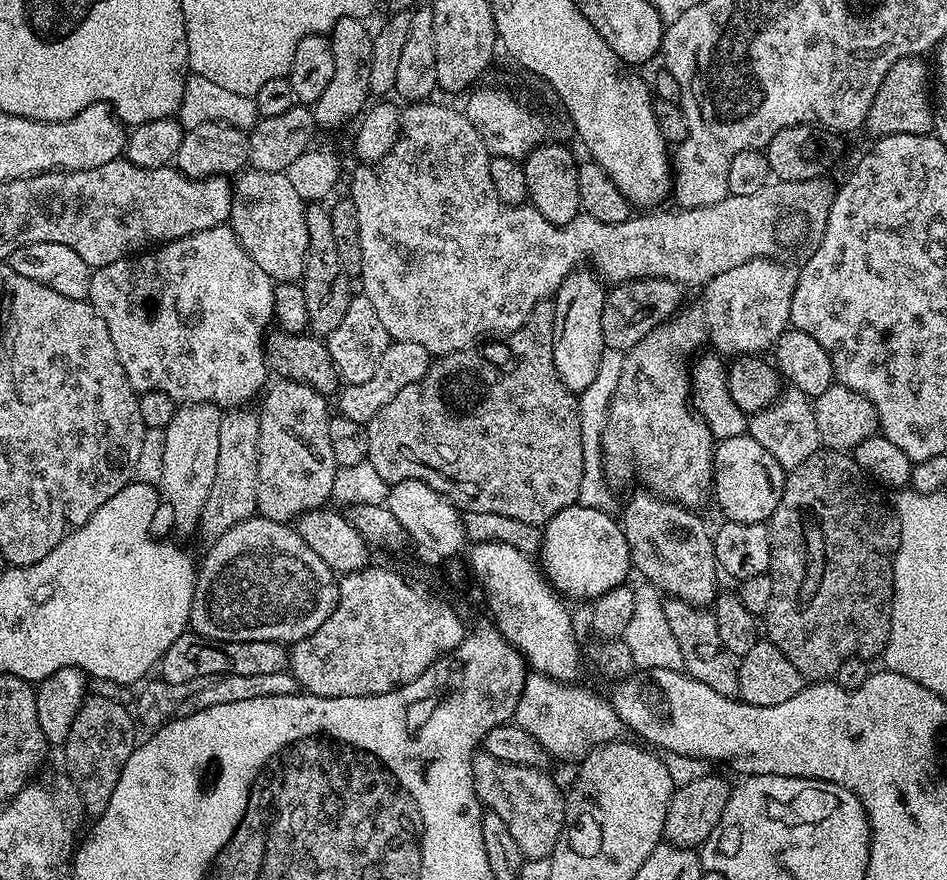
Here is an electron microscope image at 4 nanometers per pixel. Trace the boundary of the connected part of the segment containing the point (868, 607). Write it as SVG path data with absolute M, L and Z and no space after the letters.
M821 450L815 452L810 458L806 458L806 462L802 462L802 466L791 469L785 475L782 498L772 517L766 521L770 534L770 550L772 551L770 575L774 594L770 594L770 606L764 611L762 628L763 631L764 628L768 631L765 632L767 640L774 646L778 646L778 650L782 650L782 654L786 654L786 658L790 658L790 662L794 662L794 666L798 666L805 681L827 681L829 678L835 677L832 675L851 656L857 656L860 660L868 660L871 656L879 657L883 653L884 647L888 645L888 635L892 625L892 583L894 582L892 561L896 559L896 551L900 545L900 521L897 520L896 513L890 507L889 501L887 504L880 497L879 491L881 492L881 489L865 476L863 470L856 465L855 459L848 452Z

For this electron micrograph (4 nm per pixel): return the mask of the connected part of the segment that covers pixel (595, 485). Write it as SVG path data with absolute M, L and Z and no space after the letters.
M604 346L601 361L598 364L597 377L590 386L579 393L579 422L582 431L583 472L582 484L579 487L577 503L587 508L611 511L614 506L613 487L604 472L604 451L601 448L602 431L606 426L609 402L613 398L613 392L618 388L618 380L621 378L624 365L624 352L615 350L614 347Z

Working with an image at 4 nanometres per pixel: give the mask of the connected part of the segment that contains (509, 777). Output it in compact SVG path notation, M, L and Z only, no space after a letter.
M483 750L477 751L476 757L472 759L472 777L476 796L487 811L498 814L498 818L506 822L506 827L510 829L514 842L518 842L518 850L522 850L525 861L551 857L560 832L566 827L564 823L565 793L562 788L560 792L559 786L546 773L547 771L538 768L527 768L510 762L502 762Z

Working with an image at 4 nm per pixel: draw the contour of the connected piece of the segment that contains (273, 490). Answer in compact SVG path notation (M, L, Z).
M277 379L263 393L264 405L258 408L260 437L258 438L258 502L256 511L279 524L295 521L303 512L325 507L332 500L332 487L337 465L334 450L330 446L329 401L321 392L315 392L309 384Z

